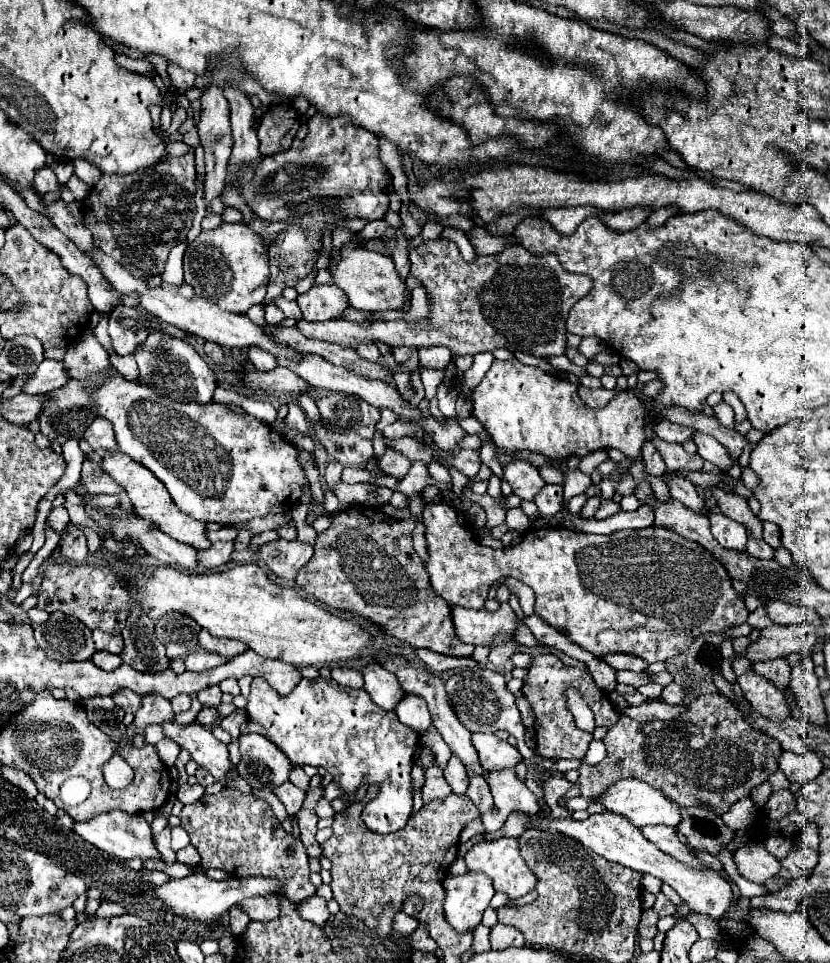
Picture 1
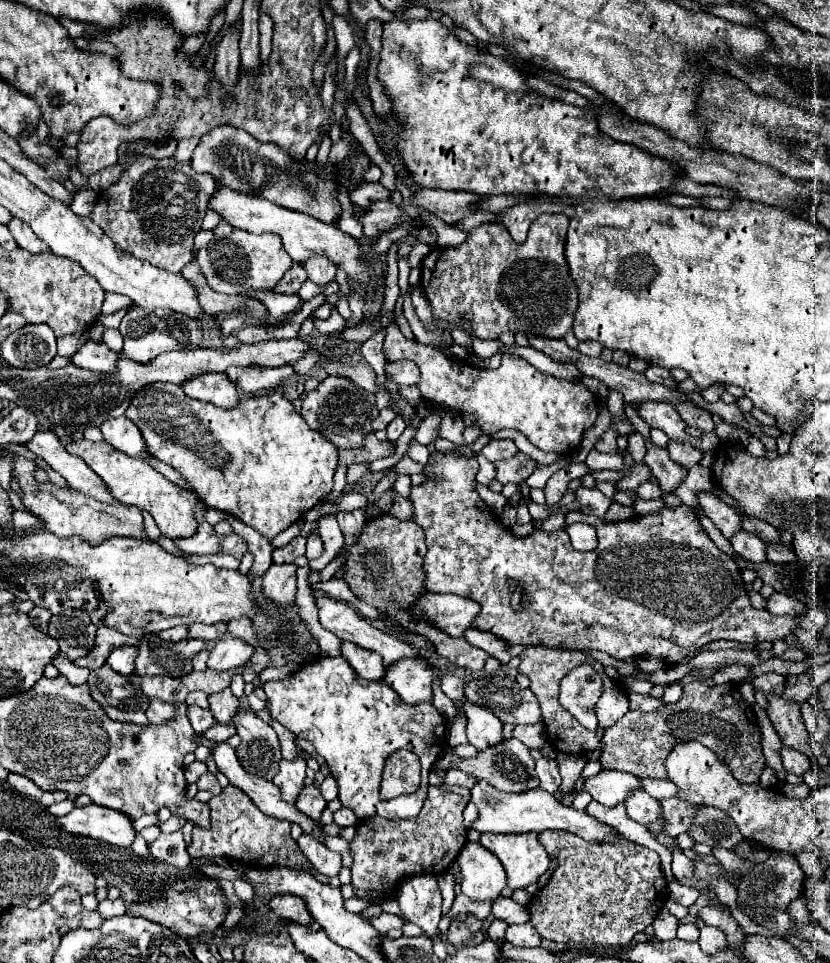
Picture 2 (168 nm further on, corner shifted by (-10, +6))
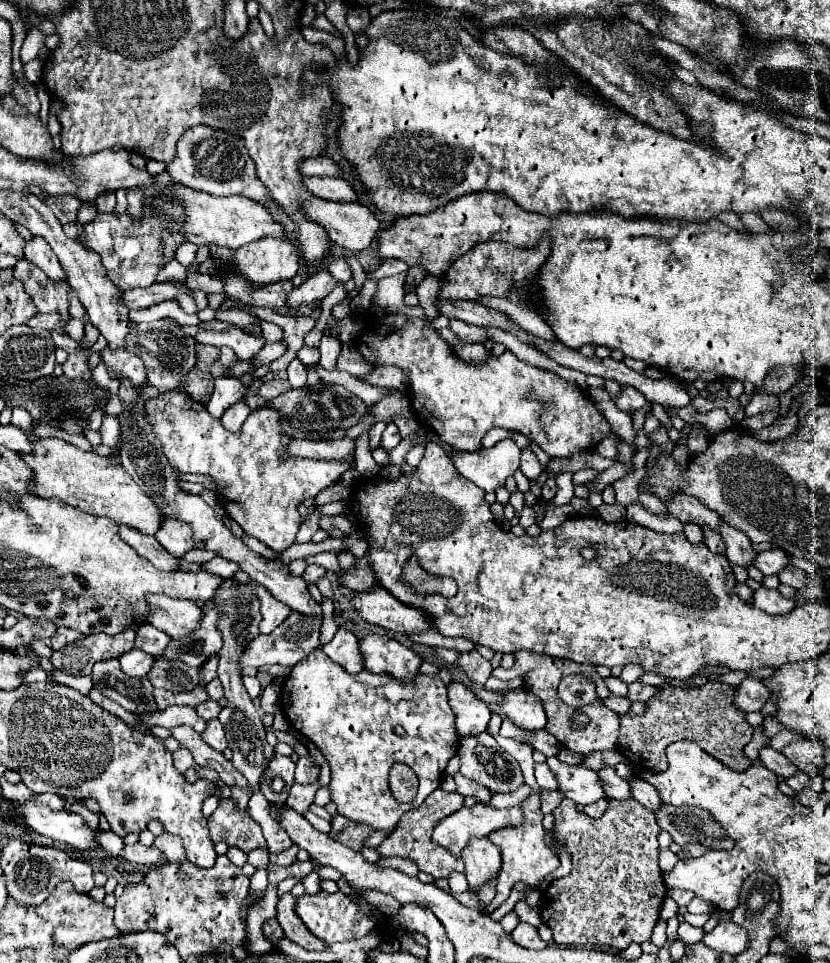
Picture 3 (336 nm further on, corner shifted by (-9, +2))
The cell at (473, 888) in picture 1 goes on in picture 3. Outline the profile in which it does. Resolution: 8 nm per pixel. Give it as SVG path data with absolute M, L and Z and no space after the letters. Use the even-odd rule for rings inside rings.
M476 837L462 849L462 859L466 863L466 879L470 889L478 889L498 875L502 855L488 837Z

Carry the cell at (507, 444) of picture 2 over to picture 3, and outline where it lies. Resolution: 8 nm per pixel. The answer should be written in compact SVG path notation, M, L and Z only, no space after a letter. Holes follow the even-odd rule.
M522 451L520 469L522 469L522 473L524 473L528 479L536 479L536 477L540 477L540 473L544 471L544 467L540 465L538 457L536 457L532 451Z

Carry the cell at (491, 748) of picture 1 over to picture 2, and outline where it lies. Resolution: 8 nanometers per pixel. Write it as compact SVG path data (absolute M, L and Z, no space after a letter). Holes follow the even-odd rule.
M463 703L463 711L467 711L467 739L479 751L503 743L503 723L485 711L483 707L475 707L473 703Z

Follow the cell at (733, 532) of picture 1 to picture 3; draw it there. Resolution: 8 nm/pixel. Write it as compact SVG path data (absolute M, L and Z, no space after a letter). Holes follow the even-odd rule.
M772 549L766 553L760 553L754 567L758 567L764 575L776 575L790 563L790 555L782 549Z

